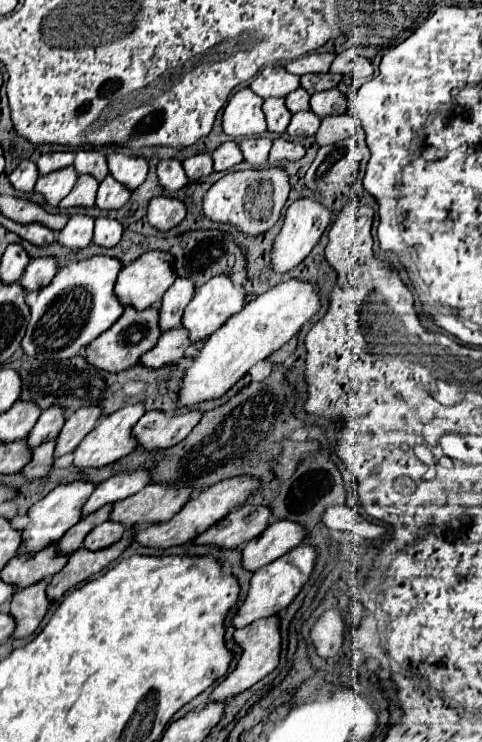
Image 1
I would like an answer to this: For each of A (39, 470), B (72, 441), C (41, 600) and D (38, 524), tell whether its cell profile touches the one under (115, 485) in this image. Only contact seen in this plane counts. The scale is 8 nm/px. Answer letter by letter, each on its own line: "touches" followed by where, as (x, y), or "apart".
A: apart
B: apart
C: apart
D: touches (85, 501)

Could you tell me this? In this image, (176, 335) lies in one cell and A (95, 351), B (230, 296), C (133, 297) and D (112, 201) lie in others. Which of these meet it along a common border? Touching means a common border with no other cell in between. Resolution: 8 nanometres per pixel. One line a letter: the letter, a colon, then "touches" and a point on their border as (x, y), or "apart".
A: touches (149, 350)
B: touches (185, 334)
C: apart
D: apart

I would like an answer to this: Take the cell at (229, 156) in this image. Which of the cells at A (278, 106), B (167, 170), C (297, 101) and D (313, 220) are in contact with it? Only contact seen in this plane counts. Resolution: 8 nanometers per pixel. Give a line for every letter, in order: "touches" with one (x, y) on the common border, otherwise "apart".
A: apart
B: apart
C: apart
D: apart

